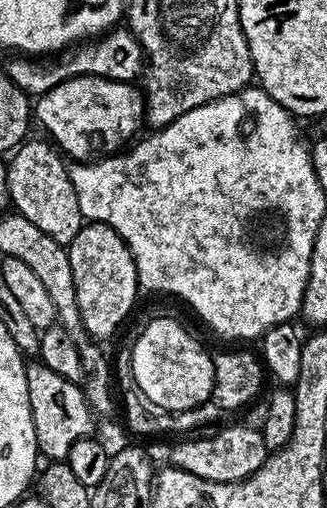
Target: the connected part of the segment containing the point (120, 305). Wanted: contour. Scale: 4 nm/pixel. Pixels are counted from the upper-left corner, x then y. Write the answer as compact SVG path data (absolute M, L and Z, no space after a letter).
M91 221L83 224L82 230L76 235L76 239L72 239L72 243L68 246L70 250L70 262L72 263L72 280L76 282L76 307L80 307L80 319L82 325L86 329L86 334L93 340L102 343L105 342L105 337L110 337L122 324L126 321L126 316L134 309L134 300L140 294L140 286L138 284L138 272L136 271L136 263L132 259L132 255L128 251L128 247L124 243L124 239L120 239L120 235L112 227L108 227L99 221Z

